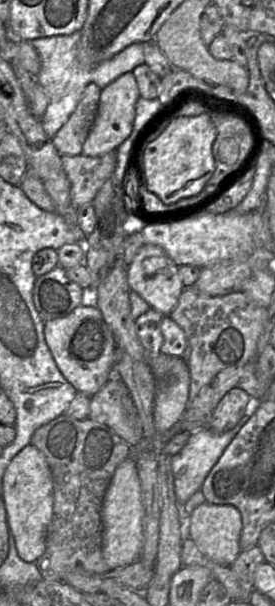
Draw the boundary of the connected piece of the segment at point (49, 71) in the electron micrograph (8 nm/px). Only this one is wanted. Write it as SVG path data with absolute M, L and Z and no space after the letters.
M77 31L70 35L56 35L29 41L41 59L41 69L35 76L35 80L49 97L49 104L40 118L42 128L49 138L53 138L67 122L81 100L85 88L90 83L103 89L124 73L132 72L134 68L145 63L143 43L134 43L95 66L83 66L77 60L77 47L80 39L81 32Z

